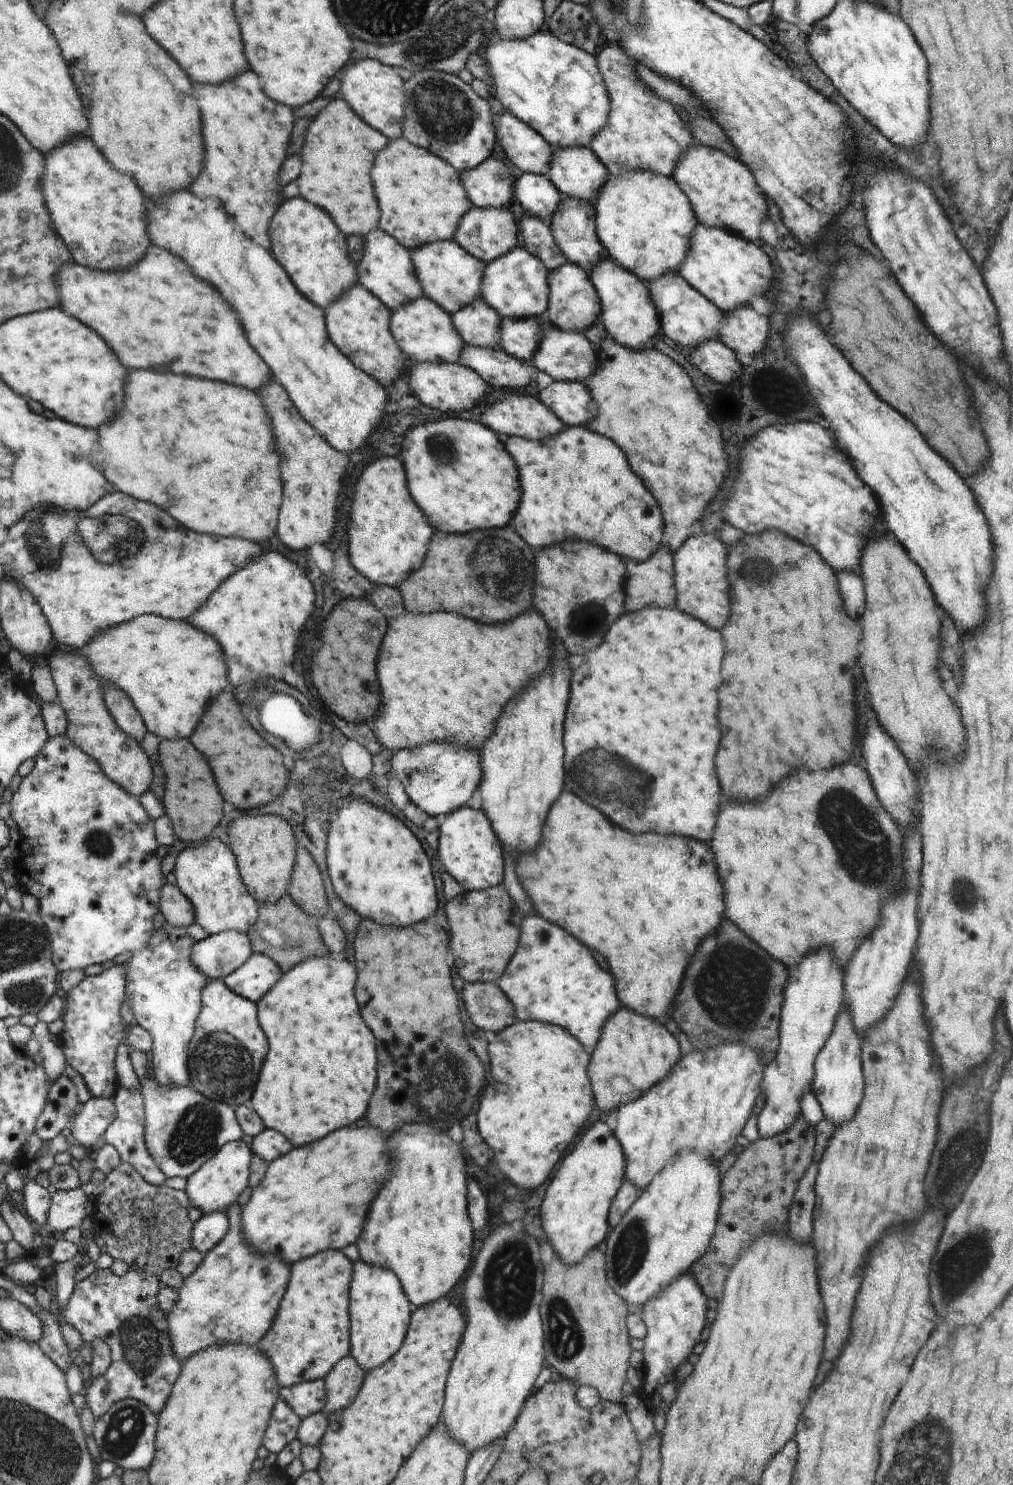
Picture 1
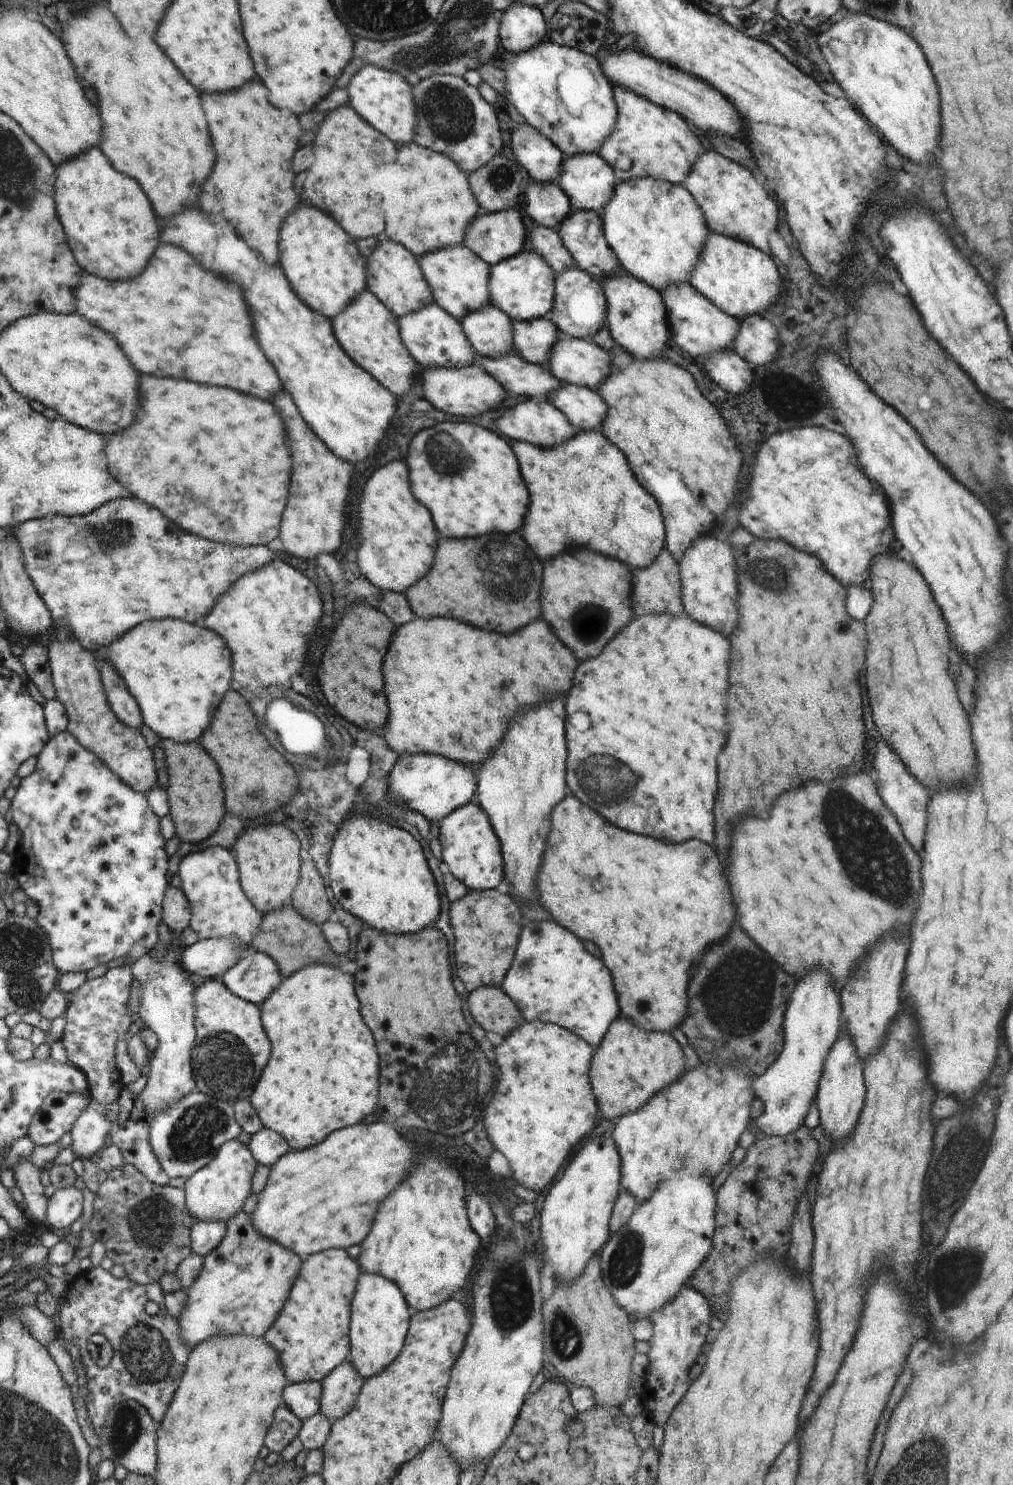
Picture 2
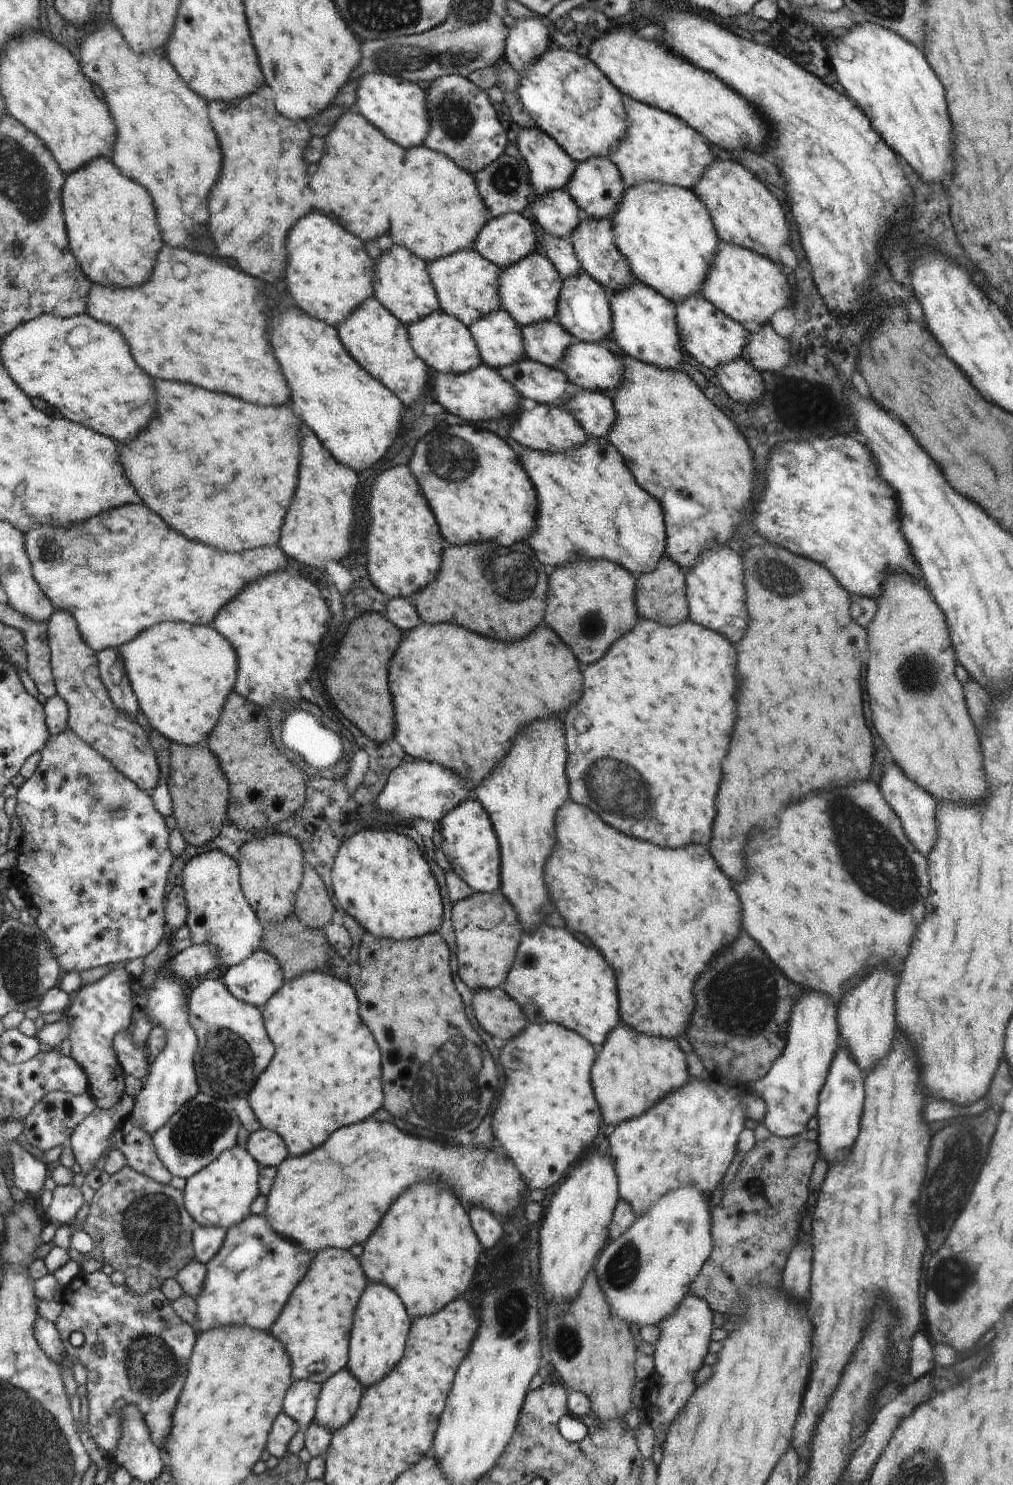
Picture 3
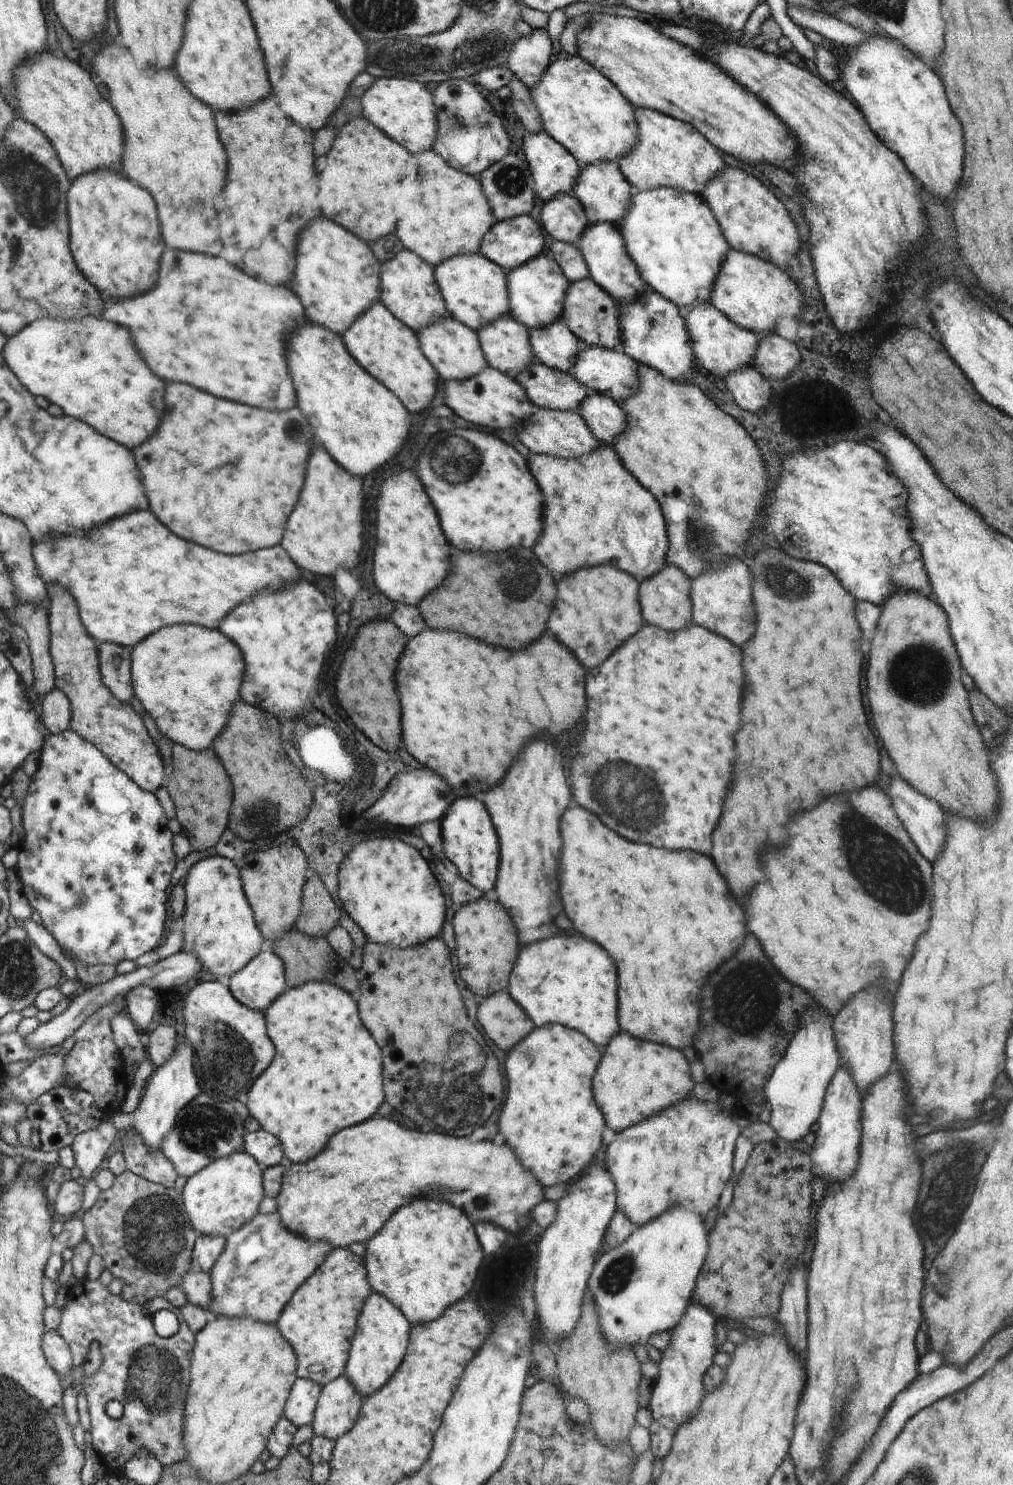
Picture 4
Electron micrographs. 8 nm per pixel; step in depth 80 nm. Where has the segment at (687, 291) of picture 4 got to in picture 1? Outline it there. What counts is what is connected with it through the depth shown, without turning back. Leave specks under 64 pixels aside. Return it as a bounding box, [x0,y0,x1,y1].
[592,171,696,284]

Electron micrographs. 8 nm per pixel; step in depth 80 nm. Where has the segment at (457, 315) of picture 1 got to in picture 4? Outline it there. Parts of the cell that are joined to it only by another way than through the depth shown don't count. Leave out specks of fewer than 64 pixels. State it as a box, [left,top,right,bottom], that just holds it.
[475,315,536,376]

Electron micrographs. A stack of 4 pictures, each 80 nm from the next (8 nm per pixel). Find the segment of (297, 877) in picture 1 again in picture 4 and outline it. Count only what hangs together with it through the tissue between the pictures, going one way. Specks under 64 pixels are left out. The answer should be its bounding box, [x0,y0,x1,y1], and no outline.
[296,874,341,938]

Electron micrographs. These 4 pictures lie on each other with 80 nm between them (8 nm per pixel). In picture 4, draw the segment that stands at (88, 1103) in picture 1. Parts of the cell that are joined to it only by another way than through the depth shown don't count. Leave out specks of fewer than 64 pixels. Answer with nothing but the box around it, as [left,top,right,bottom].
[71,1116,117,1178]

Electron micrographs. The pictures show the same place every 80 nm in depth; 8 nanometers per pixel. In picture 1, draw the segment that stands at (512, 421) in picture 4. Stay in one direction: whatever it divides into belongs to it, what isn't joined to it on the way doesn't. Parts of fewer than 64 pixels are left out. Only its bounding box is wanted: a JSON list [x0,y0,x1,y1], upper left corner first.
[409,362,489,412]

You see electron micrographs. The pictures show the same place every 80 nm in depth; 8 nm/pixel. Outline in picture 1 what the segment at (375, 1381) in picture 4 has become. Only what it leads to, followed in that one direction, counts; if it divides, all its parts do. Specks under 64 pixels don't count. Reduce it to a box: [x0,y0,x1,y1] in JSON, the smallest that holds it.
[349,1260,410,1370]

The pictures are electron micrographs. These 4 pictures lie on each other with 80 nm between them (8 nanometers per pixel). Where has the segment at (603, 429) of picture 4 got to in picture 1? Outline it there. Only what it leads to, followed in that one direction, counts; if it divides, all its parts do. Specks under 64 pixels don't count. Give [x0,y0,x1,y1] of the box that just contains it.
[538,381,596,427]

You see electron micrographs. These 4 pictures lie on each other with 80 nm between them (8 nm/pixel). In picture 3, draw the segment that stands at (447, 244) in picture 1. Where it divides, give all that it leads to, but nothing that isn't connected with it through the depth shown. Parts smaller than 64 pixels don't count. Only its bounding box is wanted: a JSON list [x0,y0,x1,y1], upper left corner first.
[428,248,502,327]

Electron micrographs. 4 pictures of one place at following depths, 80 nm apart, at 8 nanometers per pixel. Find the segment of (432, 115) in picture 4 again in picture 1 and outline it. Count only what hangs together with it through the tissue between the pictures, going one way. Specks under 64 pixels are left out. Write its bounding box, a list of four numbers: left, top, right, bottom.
[341,59,406,141]

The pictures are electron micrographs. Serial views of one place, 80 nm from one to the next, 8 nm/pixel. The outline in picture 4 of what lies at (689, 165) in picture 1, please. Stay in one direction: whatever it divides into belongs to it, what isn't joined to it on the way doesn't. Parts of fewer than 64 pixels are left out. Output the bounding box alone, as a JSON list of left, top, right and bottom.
[700,167,801,269]

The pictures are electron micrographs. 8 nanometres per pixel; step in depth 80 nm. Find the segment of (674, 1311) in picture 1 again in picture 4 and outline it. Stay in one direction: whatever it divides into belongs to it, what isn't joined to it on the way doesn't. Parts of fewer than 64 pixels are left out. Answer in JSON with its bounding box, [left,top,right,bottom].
[647,1304,717,1458]

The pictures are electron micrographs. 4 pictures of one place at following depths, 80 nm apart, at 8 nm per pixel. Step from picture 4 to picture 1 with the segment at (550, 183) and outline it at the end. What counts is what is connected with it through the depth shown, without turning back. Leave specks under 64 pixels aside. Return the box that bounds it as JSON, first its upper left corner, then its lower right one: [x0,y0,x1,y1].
[496,111,554,176]

